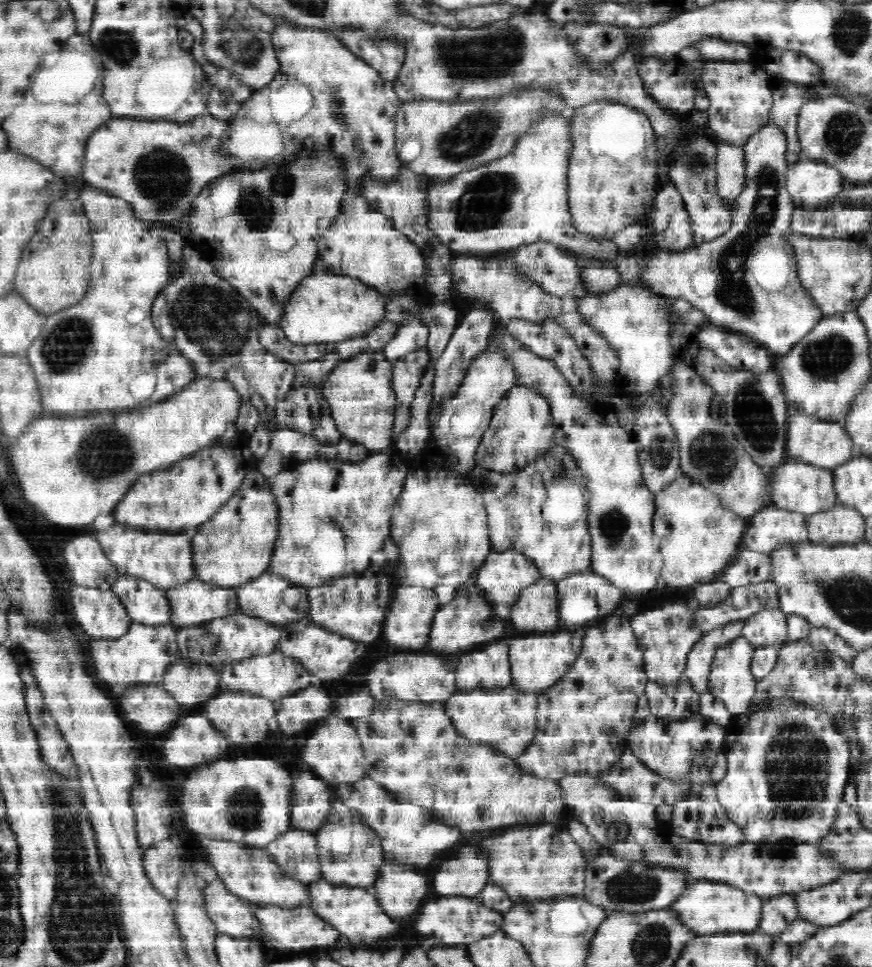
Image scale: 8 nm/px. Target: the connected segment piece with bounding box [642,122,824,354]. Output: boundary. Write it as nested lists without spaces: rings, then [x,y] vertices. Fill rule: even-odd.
[[[770,122],[760,128],[758,132],[753,133],[752,136],[749,136],[742,150],[744,151],[745,186],[744,190],[738,195],[736,202],[734,202],[736,210],[732,214],[732,224],[729,226],[729,229],[722,236],[718,236],[714,240],[704,241],[700,246],[696,246],[696,248],[684,248],[676,252],[662,250],[662,252],[652,254],[650,260],[648,260],[648,264],[646,264],[646,272],[642,274],[642,280],[644,280],[644,286],[648,287],[648,290],[654,294],[666,294],[666,297],[684,298],[684,300],[690,302],[692,306],[706,315],[709,325],[713,327],[722,326],[722,328],[732,328],[736,332],[748,332],[750,338],[754,338],[756,342],[760,342],[766,348],[770,348],[770,352],[774,352],[774,354],[776,352],[778,354],[786,354],[792,346],[798,344],[802,338],[808,336],[812,332],[812,328],[815,328],[816,324],[824,318],[823,310],[820,309],[819,304],[812,301],[812,297],[808,295],[808,290],[800,284],[799,268],[796,268],[798,256],[796,256],[794,245],[791,244],[791,236],[788,236],[795,206],[793,205],[790,193],[787,191],[787,169],[789,166],[787,165],[786,132],[783,131],[780,125]]]

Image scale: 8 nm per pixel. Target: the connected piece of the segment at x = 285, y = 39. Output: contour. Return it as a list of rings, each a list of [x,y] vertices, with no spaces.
[[[273,19],[275,24],[274,34],[272,34],[272,43],[279,59],[279,71],[272,82],[264,88],[266,94],[258,92],[248,100],[242,103],[242,110],[236,112],[236,116],[230,122],[238,122],[238,118],[248,118],[252,122],[260,124],[272,124],[274,118],[270,114],[270,92],[280,90],[282,86],[296,82],[304,84],[310,88],[314,104],[306,116],[300,120],[294,120],[294,124],[286,124],[284,128],[284,152],[282,160],[294,160],[294,154],[300,152],[302,148],[316,148],[316,150],[332,150],[338,158],[346,162],[348,170],[348,184],[352,190],[358,188],[360,178],[362,186],[366,184],[364,176],[368,176],[374,182],[392,182],[402,171],[402,162],[398,159],[395,141],[395,116],[398,109],[403,104],[400,101],[399,94],[396,94],[393,81],[384,80],[380,73],[372,68],[362,57],[358,57],[350,49],[340,42],[332,33],[312,30],[310,27],[300,28],[298,26],[289,26],[289,24],[280,24]]]

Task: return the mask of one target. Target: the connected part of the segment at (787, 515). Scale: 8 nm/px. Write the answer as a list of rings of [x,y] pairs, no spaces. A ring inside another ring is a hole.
[[[768,504],[752,516],[752,526],[744,534],[743,547],[770,553],[777,547],[808,540],[807,515]]]

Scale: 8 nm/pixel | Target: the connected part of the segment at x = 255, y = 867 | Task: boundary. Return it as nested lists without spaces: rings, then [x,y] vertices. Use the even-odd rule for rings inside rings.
[[[212,840],[210,844],[210,858],[217,877],[225,887],[236,896],[242,896],[251,901],[254,906],[278,904],[282,907],[294,907],[296,904],[310,905],[308,891],[304,884],[296,882],[288,876],[282,876],[280,866],[268,858],[265,849],[252,848],[247,845],[238,845],[236,842],[218,842]]]

